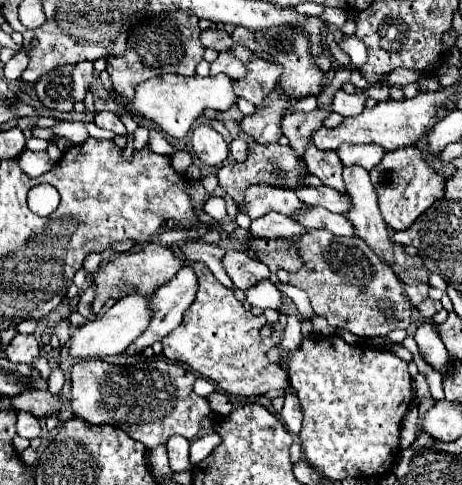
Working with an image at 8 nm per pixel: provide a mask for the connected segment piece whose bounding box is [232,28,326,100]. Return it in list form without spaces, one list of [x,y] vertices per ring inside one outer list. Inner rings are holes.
[[[234,28],[232,40],[242,46],[248,46],[254,56],[264,58],[266,62],[282,64],[284,72],[278,78],[276,86],[286,92],[286,96],[302,100],[308,96],[320,96],[320,92],[326,88],[326,72],[322,72],[310,56],[310,40],[306,40],[306,36],[298,32],[298,28],[270,28],[270,32],[250,32],[246,28]]]

